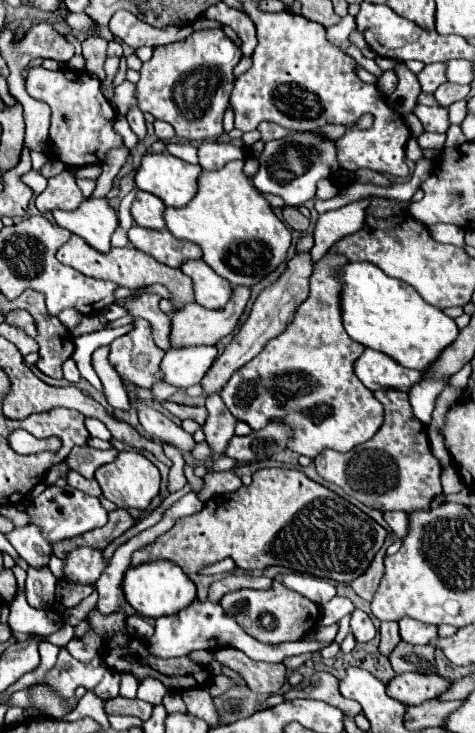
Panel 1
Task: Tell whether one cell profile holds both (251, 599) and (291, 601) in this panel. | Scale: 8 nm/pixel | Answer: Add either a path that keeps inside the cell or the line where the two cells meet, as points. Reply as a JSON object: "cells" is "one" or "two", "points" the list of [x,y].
{"cells":"one","points":[[271,604]]}

